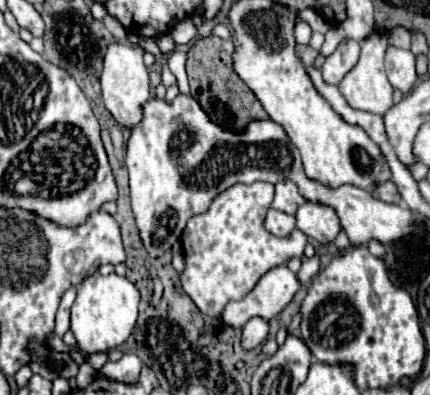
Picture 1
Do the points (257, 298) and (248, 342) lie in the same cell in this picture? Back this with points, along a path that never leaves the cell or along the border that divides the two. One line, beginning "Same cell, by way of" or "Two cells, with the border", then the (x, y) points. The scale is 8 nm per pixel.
Two cells, with the border (242, 329), (242, 327), (253, 316), (266, 317), (266, 319), (271, 322)

